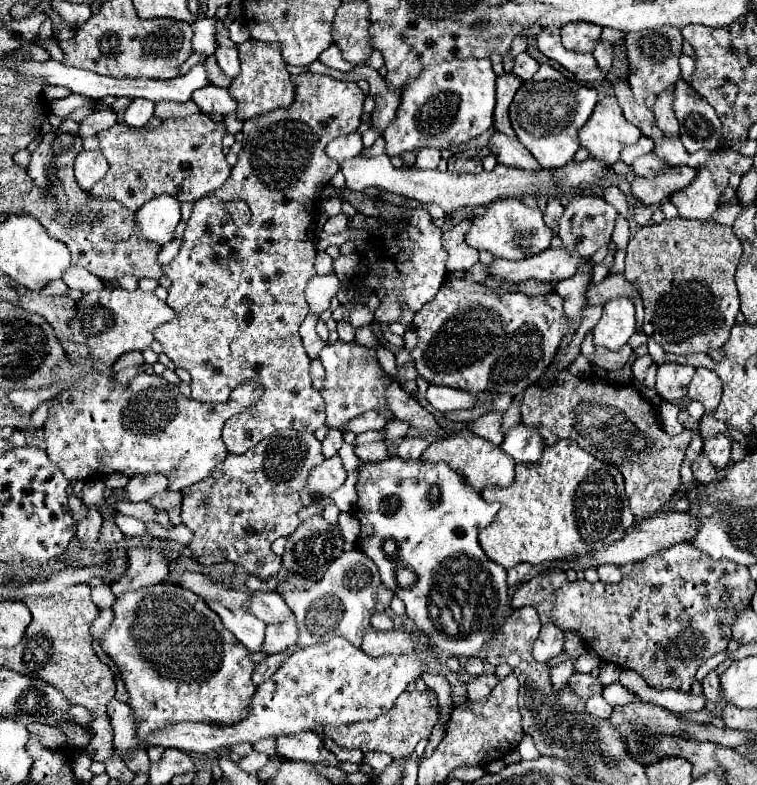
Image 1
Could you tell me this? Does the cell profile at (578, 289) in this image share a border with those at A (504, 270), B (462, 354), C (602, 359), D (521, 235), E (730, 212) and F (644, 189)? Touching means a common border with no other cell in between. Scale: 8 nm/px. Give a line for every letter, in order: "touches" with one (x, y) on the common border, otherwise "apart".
A: touches (571, 276)
B: touches (563, 308)
C: apart
D: apart
E: apart
F: apart

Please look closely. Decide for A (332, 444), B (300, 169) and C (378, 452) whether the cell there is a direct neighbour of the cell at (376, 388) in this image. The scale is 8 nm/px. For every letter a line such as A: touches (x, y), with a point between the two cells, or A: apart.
A: touches (336, 428)
B: touches (324, 406)
C: apart

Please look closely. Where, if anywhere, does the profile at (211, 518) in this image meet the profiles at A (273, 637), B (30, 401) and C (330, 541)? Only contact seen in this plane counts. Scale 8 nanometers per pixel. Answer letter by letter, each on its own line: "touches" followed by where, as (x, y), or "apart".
A: apart
B: apart
C: touches (294, 530)

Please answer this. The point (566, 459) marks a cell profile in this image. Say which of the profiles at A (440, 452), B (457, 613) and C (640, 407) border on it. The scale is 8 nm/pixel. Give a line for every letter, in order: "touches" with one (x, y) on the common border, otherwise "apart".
A: touches (503, 486)
B: touches (486, 526)
C: touches (604, 462)

